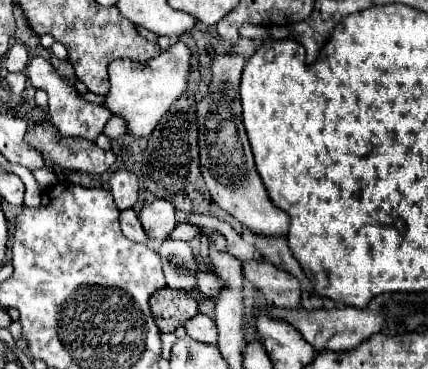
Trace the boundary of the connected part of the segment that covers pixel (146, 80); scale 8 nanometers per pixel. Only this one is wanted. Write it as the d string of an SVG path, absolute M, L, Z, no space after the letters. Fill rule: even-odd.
M174 41L166 51L162 51L156 59L146 63L116 59L108 65L110 91L104 95L102 107L112 111L126 121L128 133L136 137L148 137L162 115L170 109L170 105L186 91L190 73L190 49L182 41Z

